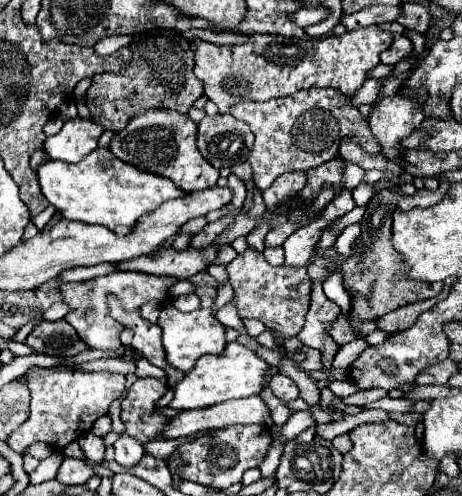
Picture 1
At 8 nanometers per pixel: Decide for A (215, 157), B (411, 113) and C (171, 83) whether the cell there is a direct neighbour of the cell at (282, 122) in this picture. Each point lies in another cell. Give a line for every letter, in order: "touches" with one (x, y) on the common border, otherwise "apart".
A: touches (249, 129)
B: touches (373, 135)
C: apart

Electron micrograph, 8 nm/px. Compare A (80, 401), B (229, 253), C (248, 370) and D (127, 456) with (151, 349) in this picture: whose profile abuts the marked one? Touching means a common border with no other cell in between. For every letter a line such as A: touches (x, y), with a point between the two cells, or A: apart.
A: apart
B: apart
C: touches (178, 381)
D: apart

